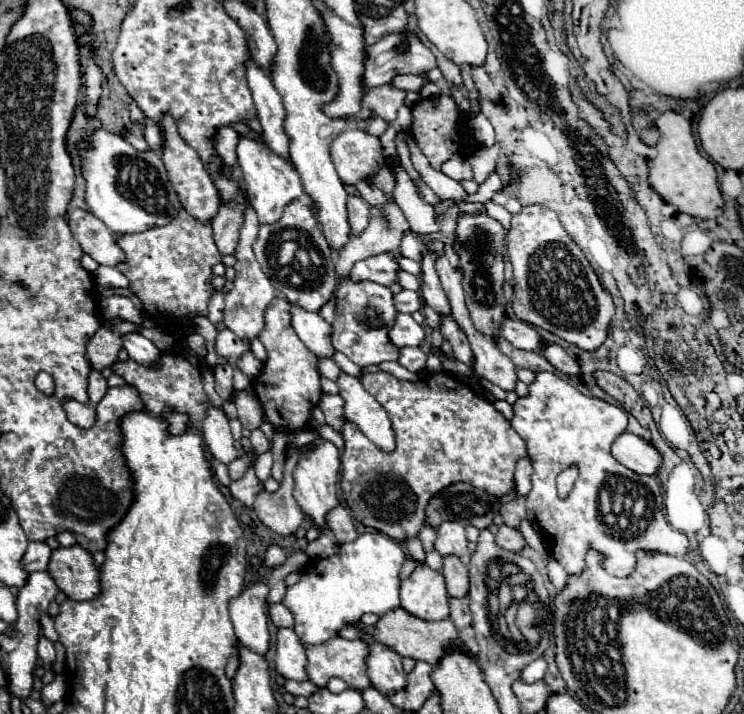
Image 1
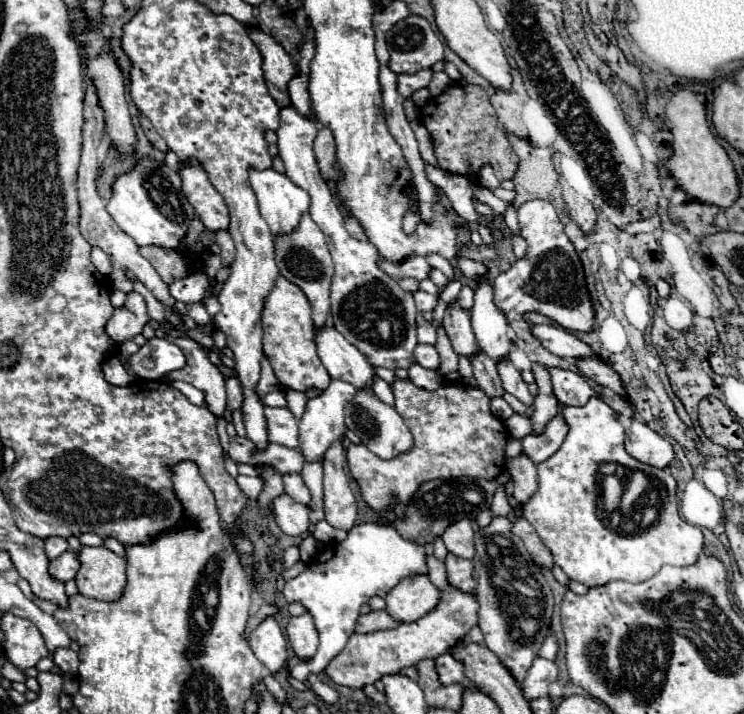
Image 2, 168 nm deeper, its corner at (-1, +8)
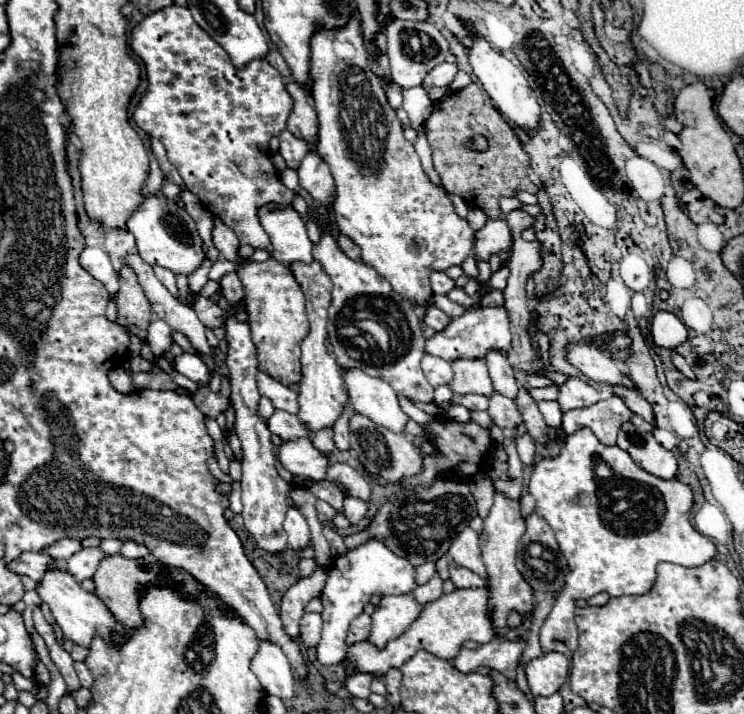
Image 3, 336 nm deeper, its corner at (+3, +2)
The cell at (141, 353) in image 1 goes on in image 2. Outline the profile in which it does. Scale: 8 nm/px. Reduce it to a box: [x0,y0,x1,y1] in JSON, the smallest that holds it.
[128,339,186,381]

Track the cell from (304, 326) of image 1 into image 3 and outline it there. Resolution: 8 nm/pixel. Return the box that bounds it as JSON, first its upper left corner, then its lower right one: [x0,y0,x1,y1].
[344,367,408,433]

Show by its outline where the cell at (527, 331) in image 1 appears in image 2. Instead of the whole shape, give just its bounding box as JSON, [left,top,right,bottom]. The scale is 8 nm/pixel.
[532,325,596,359]

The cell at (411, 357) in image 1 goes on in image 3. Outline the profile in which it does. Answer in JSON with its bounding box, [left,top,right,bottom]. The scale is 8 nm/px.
[420,355,452,387]

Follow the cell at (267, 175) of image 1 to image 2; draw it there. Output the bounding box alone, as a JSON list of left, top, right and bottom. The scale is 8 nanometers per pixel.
[250,169,310,235]

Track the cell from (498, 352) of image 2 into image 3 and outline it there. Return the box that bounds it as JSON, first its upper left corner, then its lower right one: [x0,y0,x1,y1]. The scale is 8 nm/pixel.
[486,349,518,399]

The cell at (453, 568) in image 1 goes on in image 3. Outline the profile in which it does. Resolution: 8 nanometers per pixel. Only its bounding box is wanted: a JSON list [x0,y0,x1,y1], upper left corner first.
[450,561,484,589]

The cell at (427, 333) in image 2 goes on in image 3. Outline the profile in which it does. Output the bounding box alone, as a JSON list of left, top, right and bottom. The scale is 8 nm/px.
[426,305,510,361]

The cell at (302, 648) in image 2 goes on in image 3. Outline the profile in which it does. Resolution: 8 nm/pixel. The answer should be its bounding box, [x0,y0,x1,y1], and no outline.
[300,613,322,649]

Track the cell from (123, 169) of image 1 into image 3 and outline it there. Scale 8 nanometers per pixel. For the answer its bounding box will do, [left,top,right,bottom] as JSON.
[126,195,204,275]

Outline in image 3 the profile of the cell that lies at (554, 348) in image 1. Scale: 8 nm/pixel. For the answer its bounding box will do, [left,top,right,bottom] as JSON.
[610,385,654,423]

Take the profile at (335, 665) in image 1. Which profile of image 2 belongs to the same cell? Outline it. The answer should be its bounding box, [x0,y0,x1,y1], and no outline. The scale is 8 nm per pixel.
[324,587,478,689]

